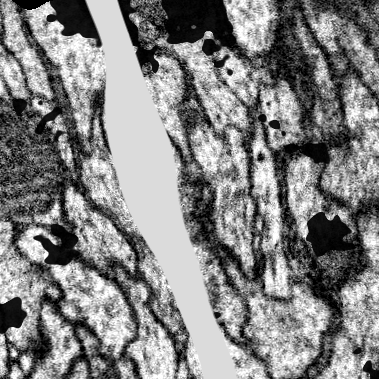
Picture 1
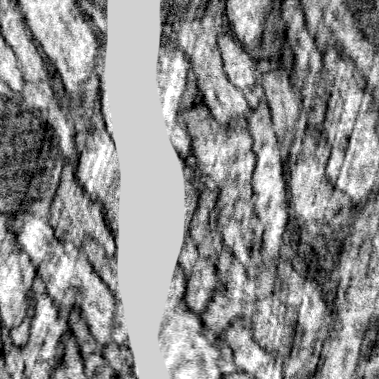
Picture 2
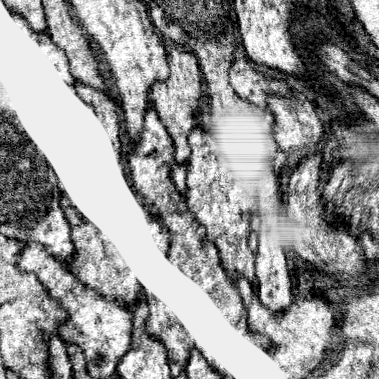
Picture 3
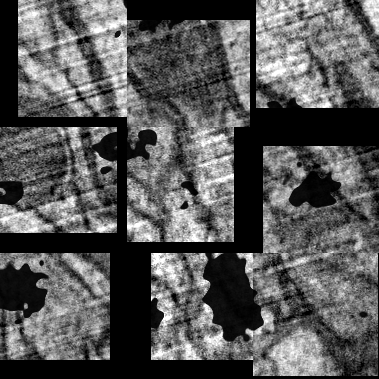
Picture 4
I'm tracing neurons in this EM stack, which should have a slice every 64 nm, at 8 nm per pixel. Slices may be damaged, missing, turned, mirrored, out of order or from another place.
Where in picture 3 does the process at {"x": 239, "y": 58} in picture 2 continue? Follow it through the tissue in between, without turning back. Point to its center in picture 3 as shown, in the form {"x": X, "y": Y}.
{"x": 252, "y": 87}

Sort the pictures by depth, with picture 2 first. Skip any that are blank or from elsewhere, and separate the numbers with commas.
2, 1, 3, 4

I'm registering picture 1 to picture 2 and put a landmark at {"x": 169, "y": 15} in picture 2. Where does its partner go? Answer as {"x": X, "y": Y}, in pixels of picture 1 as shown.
{"x": 153, "y": 13}

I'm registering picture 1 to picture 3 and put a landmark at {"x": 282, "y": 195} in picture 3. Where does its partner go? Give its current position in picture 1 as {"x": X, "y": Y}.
{"x": 280, "y": 202}

